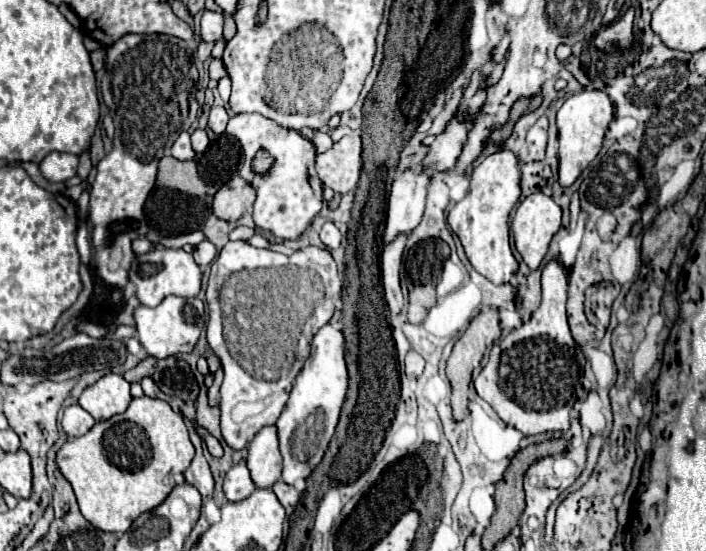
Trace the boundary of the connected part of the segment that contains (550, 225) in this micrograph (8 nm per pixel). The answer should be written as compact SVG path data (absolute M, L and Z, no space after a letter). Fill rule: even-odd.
M533 193L517 207L511 221L515 247L529 269L537 269L547 253L551 237L561 227L561 207L543 193Z

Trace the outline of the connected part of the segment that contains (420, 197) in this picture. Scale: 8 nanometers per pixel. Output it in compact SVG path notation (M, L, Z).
M419 167L405 169L391 187L389 207L387 207L387 227L385 241L395 239L395 235L409 235L421 221L425 209L429 175Z

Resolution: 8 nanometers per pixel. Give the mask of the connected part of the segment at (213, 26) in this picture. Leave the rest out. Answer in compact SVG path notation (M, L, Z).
M203 11L201 17L201 41L215 43L221 39L223 33L223 15L213 11Z

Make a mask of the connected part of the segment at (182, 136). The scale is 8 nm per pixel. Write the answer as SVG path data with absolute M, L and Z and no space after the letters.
M187 131L179 133L177 141L171 147L171 155L175 159L179 159L179 161L187 161L187 159L193 159L195 157L195 151L191 147L191 139L189 139L189 133Z

